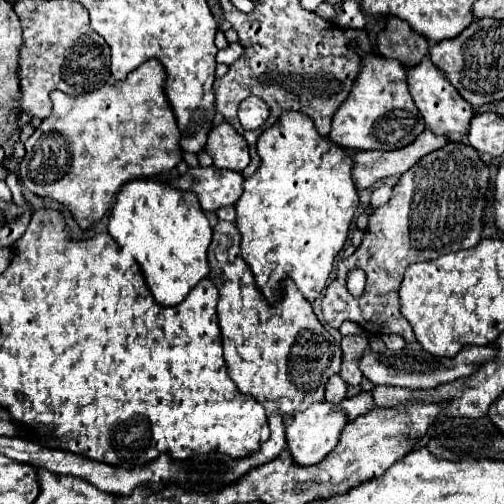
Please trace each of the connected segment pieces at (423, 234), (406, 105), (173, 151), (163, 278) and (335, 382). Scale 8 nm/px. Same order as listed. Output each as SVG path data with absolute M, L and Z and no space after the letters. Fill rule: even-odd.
M446 144L424 158L420 158L398 180L392 198L368 212L368 228L362 244L356 252L338 266L338 274L326 288L322 298L322 314L326 324L340 328L350 320L362 326L374 336L398 334L406 342L414 342L416 336L408 326L408 320L400 314L398 288L404 270L414 262L426 262L440 258L442 254L472 248L480 240L482 212L488 192L488 166L480 160L478 152L468 144ZM350 268L362 268L366 272L366 290L360 298L354 298L344 288L344 278Z
M362 54L362 62L362 72L358 74L350 96L332 116L330 140L346 150L398 150L412 144L416 136L424 130L424 120L420 118L420 112L408 92L406 70L402 68L402 64L398 64L398 60L390 60L378 54Z
M158 60L144 62L140 68L130 72L126 80L102 86L96 92L76 98L62 92L50 92L50 100L54 104L52 114L42 120L24 144L26 156L20 162L18 178L32 194L60 202L76 222L82 222L84 230L106 214L114 194L128 180L158 176L172 170L182 160L182 150L178 148L178 126L164 94L164 68Z
M132 180L116 198L108 234L140 264L144 280L160 306L178 306L210 272L206 250L212 228L192 192L174 192L174 188L162 188L162 182L156 180Z
M338 374L328 380L328 384L326 384L326 400L328 402L340 404L346 398L346 392L348 392L348 384Z

